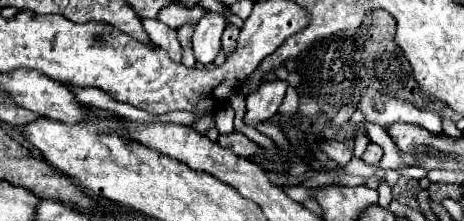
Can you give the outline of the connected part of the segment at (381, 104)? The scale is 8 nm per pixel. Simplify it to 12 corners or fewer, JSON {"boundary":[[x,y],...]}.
{"boundary":[[375,89],[359,101],[369,123],[415,123],[443,133],[437,113]]}

